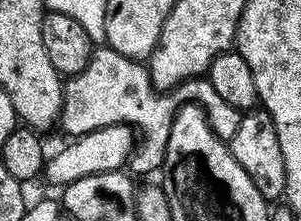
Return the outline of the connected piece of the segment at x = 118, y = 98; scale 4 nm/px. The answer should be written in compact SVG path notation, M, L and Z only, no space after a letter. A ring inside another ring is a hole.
M95 48L91 51L91 62L85 68L85 72L75 75L74 78L66 79L63 88L62 112L60 114L60 127L68 130L71 136L80 136L91 133L95 129L101 129L109 125L128 124L138 128L141 139L136 145L129 161L129 170L132 175L155 173L162 167L163 151L167 149L169 132L176 112L185 105L200 106L209 120L211 130L221 141L230 143L233 136L237 136L237 128L243 123L243 114L233 104L228 104L216 90L213 84L205 76L190 78L173 90L158 91L151 83L150 69L140 61L126 58L110 48Z

